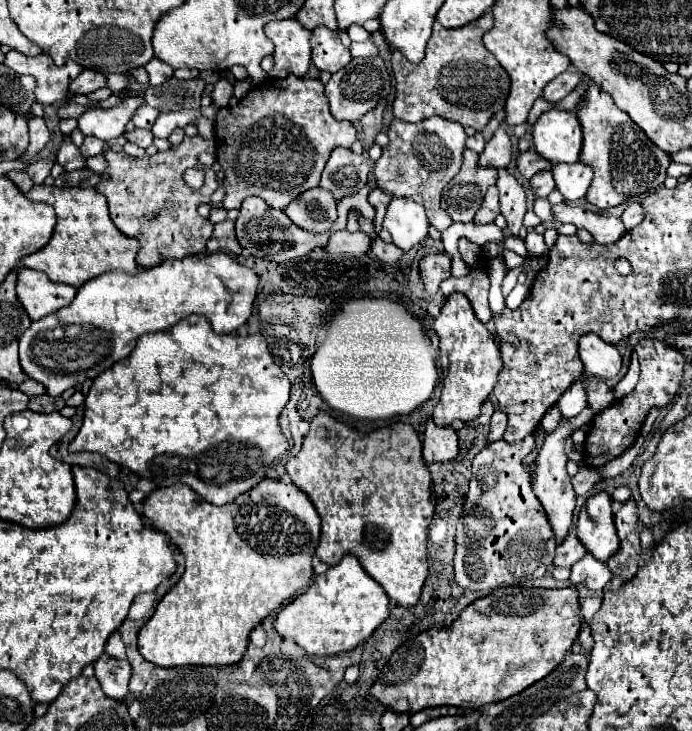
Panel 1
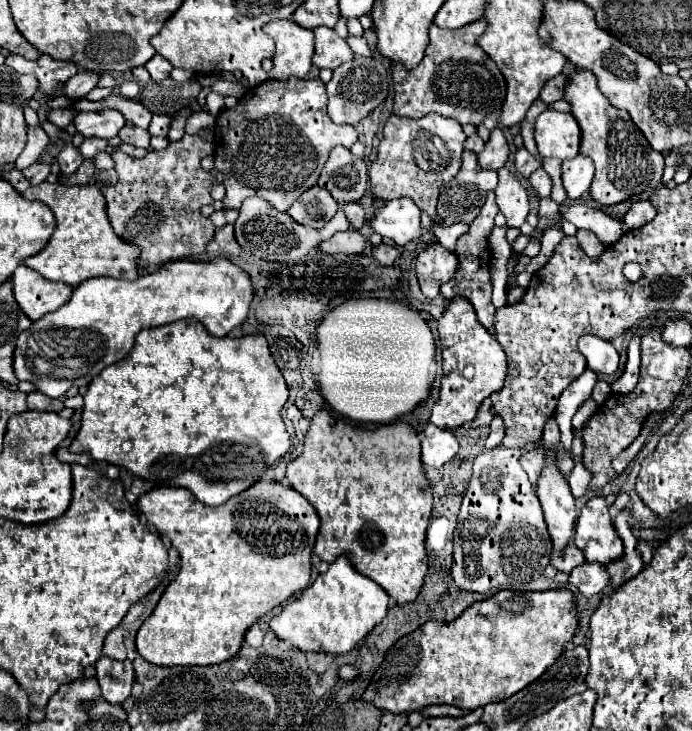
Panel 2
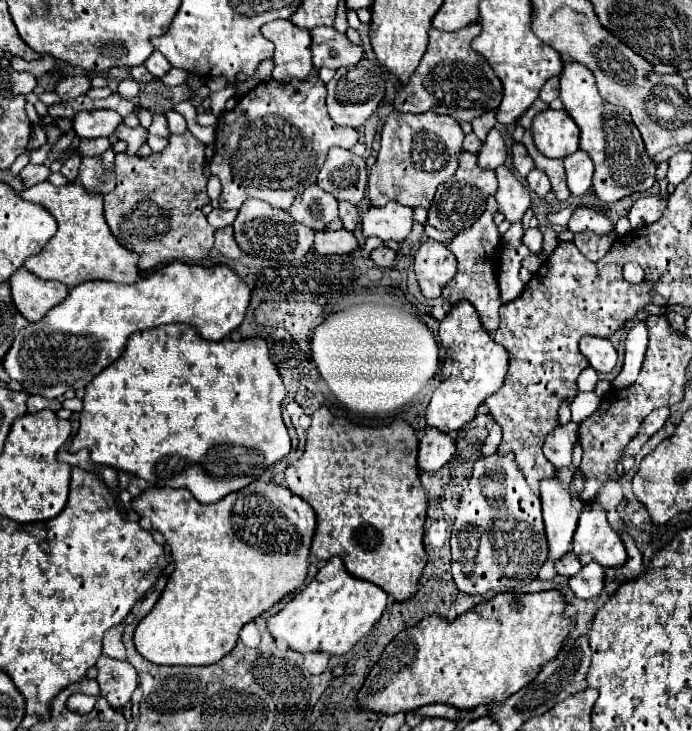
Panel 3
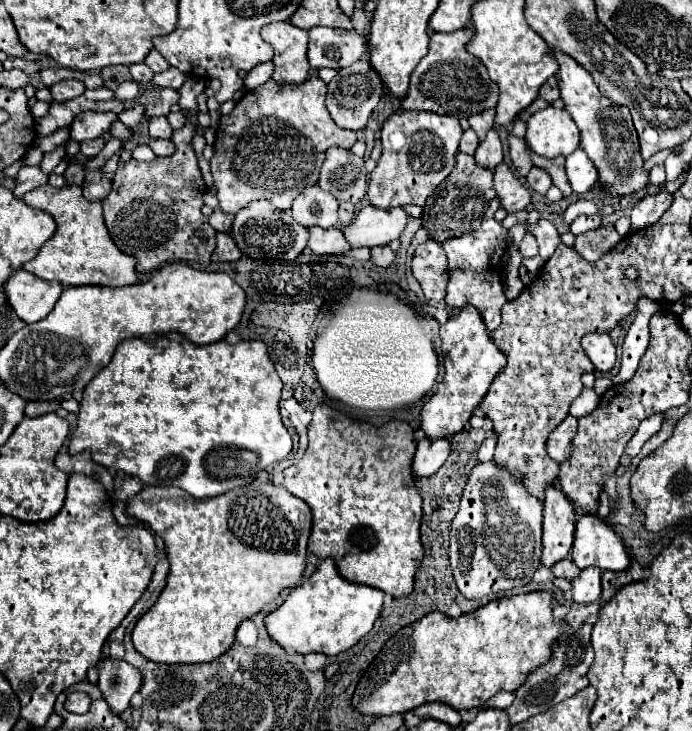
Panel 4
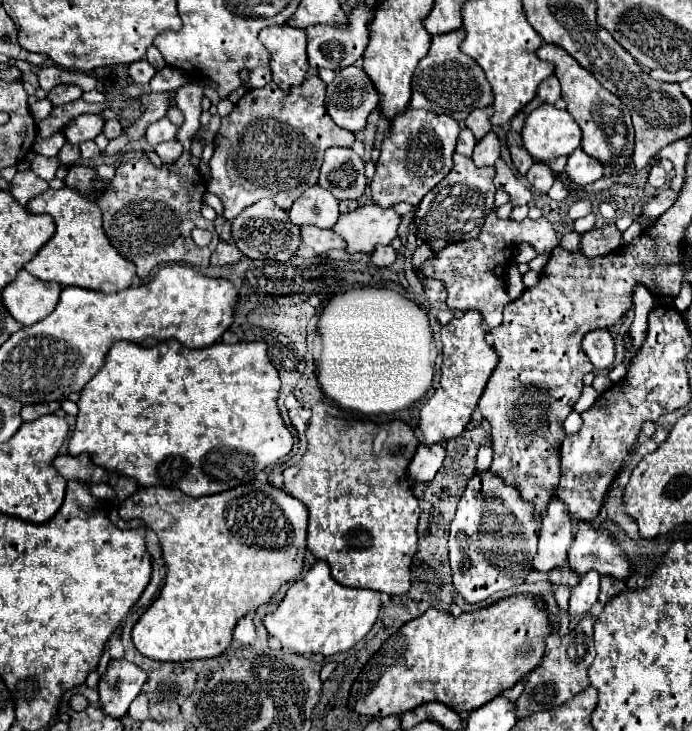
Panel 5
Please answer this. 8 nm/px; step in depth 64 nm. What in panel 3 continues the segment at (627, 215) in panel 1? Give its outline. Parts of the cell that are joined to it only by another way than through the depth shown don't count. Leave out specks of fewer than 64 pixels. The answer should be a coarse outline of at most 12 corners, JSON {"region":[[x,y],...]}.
{"region":[[666,180],[660,194],[634,202],[628,220],[632,228],[648,226],[666,210]]}

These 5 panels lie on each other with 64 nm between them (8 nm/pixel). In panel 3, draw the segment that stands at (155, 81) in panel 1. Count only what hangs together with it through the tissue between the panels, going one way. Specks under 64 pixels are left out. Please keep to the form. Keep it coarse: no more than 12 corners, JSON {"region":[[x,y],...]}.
{"region":[[158,50],[150,54],[144,66],[162,78],[172,68]]}

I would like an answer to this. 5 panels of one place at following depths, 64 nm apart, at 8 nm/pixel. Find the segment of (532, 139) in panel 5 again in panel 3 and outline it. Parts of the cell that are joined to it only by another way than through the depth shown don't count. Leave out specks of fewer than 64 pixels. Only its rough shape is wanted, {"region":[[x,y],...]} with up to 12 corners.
{"region":[[542,110],[532,138],[546,158],[578,150],[578,126],[566,110]]}

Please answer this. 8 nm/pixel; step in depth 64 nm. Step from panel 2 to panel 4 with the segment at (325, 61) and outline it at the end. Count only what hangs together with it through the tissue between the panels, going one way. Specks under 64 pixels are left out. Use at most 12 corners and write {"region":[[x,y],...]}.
{"region":[[308,30],[312,68],[346,68],[366,54],[358,30]]}

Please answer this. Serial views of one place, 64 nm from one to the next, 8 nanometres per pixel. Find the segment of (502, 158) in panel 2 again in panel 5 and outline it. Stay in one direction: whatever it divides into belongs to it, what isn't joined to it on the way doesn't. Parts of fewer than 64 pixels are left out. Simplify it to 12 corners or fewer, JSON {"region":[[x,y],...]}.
{"region":[[494,132],[476,142],[476,166],[494,166],[500,142]]}

